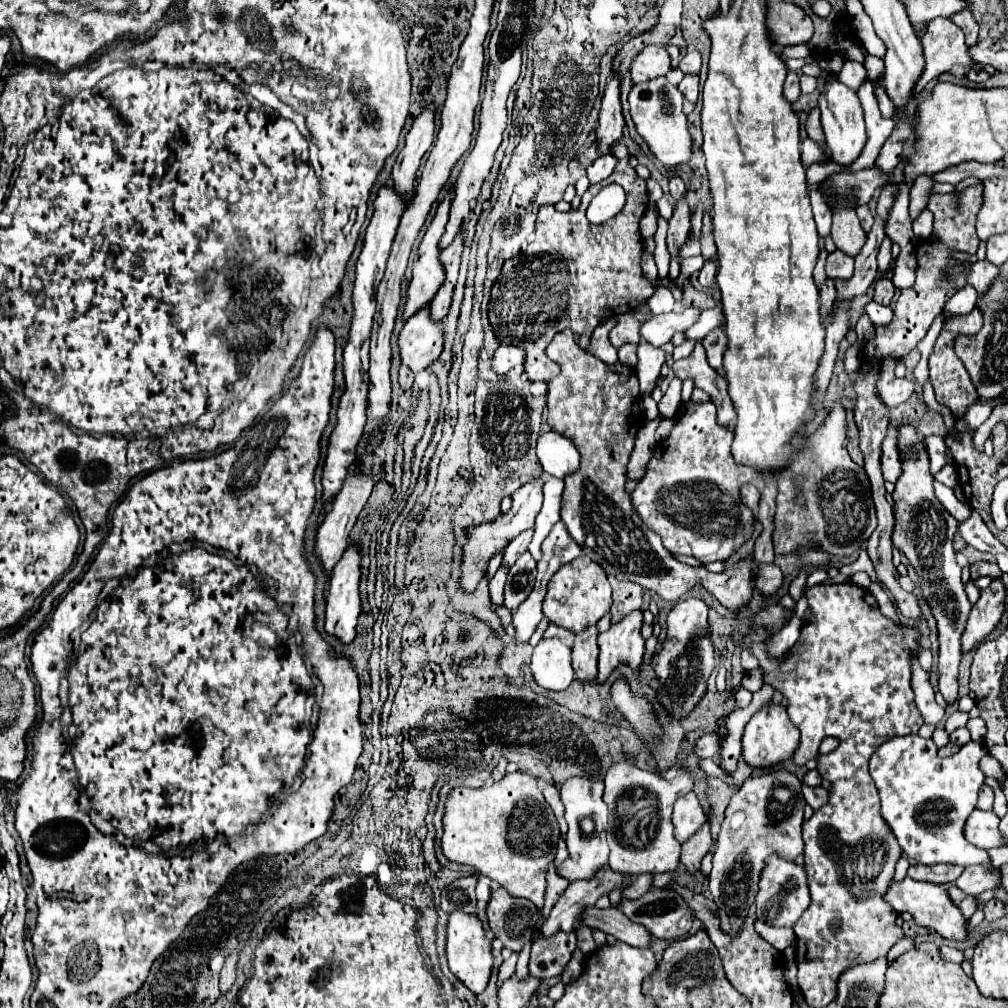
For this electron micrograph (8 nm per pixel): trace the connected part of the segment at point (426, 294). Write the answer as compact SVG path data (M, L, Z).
M449 186L447 194L443 196L443 200L439 202L437 206L437 212L417 248L417 254L415 254L415 262L413 262L413 278L411 278L411 284L409 284L409 290L407 290L407 304L405 304L405 314L403 318L409 318L413 316L413 312L417 312L421 306L429 304L437 292L437 288L443 284L445 280L445 268L441 264L441 246L439 246L439 240L441 236L445 234L445 224L449 222L449 208L451 208L451 200L453 200L453 186Z

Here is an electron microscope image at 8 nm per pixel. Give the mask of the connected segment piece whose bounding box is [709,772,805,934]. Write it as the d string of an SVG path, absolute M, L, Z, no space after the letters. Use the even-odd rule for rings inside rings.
M773 772L747 778L739 792L731 798L717 838L713 870L709 874L709 890L719 908L717 916L721 918L723 930L733 934L743 924L749 906L755 902L765 860L771 854L777 854L783 860L795 860L803 854L804 808L801 782L791 772ZM787 806L794 806L788 817Z

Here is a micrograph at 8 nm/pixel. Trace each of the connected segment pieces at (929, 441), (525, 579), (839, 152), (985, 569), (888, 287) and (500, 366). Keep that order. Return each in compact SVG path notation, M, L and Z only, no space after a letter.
M925 436L925 448L929 452L929 462L931 462L931 472L939 472L947 462L945 462L945 442L941 436Z
M523 552L519 556L519 560L511 566L509 576L507 576L507 584L505 584L505 606L515 610L533 590L535 584L535 560L531 556L531 552Z
M831 74L831 78L827 80L825 88L819 94L819 110L821 110L821 124L825 130L825 140L827 146L831 150L833 162L837 164L851 164L863 150L865 146L865 122L863 122L863 108L859 102L859 96L855 90L847 88L845 84L841 84L835 74Z
M975 562L971 564L971 578L977 580L981 576L1001 576L1001 570L997 568L997 564L991 564L991 562Z
M881 278L875 282L875 294L873 294L873 300L881 306L889 306L891 300L895 296L895 286L889 278Z
M501 344L493 356L493 370L497 374L505 374L511 368L525 362L525 350L515 344Z

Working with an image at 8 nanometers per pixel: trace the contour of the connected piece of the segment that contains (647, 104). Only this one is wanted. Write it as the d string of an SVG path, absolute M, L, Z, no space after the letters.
M665 76L635 84L629 94L631 118L639 136L647 142L651 154L661 162L667 174L675 174L677 166L687 164L693 156L693 138L689 134L687 116L683 114L683 94L677 86L669 84Z

